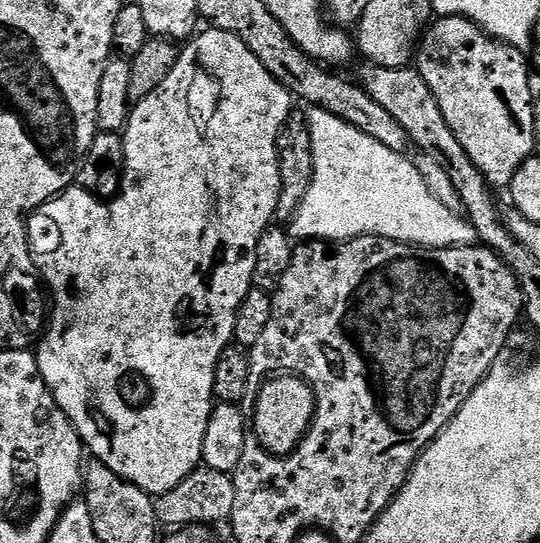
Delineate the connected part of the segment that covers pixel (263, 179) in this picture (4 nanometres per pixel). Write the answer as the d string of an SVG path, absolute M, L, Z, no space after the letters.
M218 28L198 31L180 49L175 70L171 70L171 74L163 78L163 86L132 105L129 120L123 129L125 181L121 184L120 193L112 200L102 202L81 187L74 186L54 200L47 201L28 219L29 253L33 256L33 265L37 267L42 281L51 293L48 327L44 329L35 348L39 374L63 414L67 414L67 418L75 426L92 459L103 462L108 468L115 470L119 478L139 486L154 498L162 496L167 490L175 490L175 486L179 486L179 482L183 482L183 478L187 478L187 474L194 472L201 464L203 434L207 434L207 422L215 403L215 366L219 362L219 354L223 354L223 350L233 340L237 311L243 298L247 298L249 289L253 287L259 238L271 227L277 215L281 193L277 139L283 122L287 122L289 113L294 108L294 97L269 73L267 66L263 66L263 62L259 62L259 58L255 58L255 54L247 50L238 36Z

